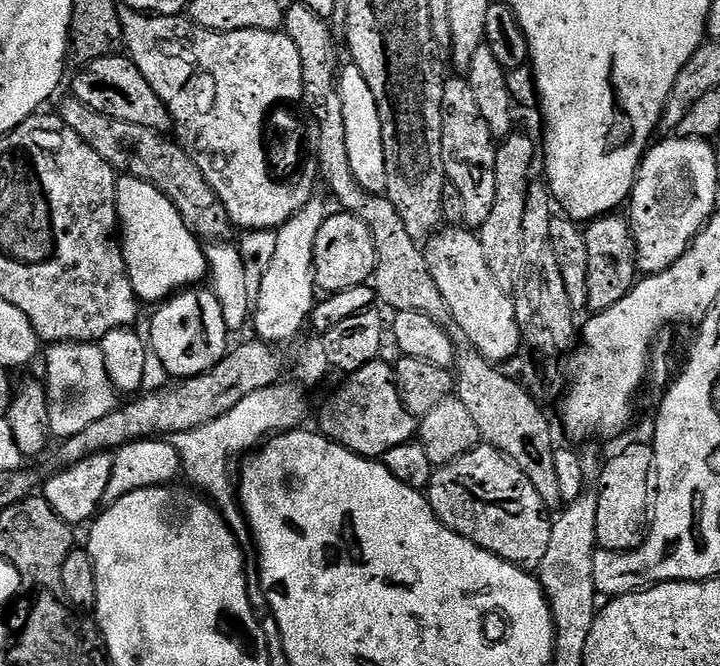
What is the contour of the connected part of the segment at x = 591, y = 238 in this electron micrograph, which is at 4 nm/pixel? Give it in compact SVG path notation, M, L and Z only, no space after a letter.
M620 214L599 216L596 220L587 221L583 234L587 249L586 298L587 311L595 314L618 306L626 294L636 285L638 269L636 267L636 247L632 237L632 227Z

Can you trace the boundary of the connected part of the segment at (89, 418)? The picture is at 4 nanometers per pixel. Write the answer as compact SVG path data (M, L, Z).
M99 343L54 344L43 353L43 360L44 372L48 375L50 430L57 441L63 442L74 434L82 434L86 426L98 422L98 418L106 418L106 414L118 407L118 393L110 382L110 374L106 374L106 358L102 358Z

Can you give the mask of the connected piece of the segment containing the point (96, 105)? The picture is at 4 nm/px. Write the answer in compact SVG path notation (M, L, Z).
M122 54L103 56L83 65L72 80L73 99L83 102L92 110L110 118L122 118L122 122L134 122L134 126L146 126L165 134L173 131L172 115L155 94L153 87L142 77L142 72L131 59Z

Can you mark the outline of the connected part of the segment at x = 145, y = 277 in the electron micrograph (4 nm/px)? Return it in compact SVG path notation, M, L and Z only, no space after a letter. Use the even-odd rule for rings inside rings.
M121 175L116 182L116 219L120 247L124 250L126 270L137 300L159 305L173 294L199 285L203 281L200 279L209 275L205 245L160 188Z

